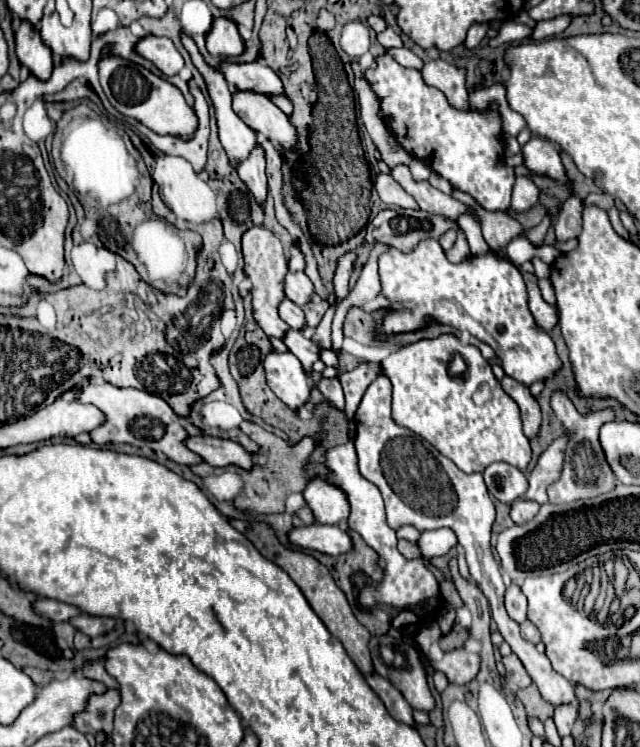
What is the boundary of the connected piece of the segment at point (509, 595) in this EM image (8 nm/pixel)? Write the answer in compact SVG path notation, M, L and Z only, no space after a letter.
M511 583L507 587L507 593L505 593L505 609L509 613L511 619L523 623L525 621L525 613L527 613L527 597L523 595L523 591L519 589L519 585Z

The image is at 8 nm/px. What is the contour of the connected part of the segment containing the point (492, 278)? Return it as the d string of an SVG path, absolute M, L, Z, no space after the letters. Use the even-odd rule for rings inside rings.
M421 239L407 255L389 245L389 249L379 255L379 277L381 295L391 303L391 313L387 313L375 329L375 339L421 331L429 321L445 323L459 331L467 329L473 337L493 347L503 371L525 387L555 377L563 367L553 339L547 331L539 331L527 307L523 275L511 261L493 251L479 257L469 255L461 263L451 263L437 239ZM405 303L413 303L413 307Z

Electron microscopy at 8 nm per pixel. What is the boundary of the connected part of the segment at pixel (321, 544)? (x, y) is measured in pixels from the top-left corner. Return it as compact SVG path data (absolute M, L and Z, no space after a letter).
M293 516L293 526L295 529L291 529L287 537L293 545L301 549L319 551L325 555L341 555L351 549L351 537L337 525L321 525L321 523L304 525L300 518Z

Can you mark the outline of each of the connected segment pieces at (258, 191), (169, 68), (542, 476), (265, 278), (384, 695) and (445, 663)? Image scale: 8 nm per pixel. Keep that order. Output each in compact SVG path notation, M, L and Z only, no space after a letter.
M261 145L259 149L255 149L255 153L251 153L247 161L243 161L243 165L239 165L237 173L241 181L247 185L247 189L251 191L251 195L255 197L257 205L263 207L267 201L267 177L265 177L265 159L263 159Z
M147 35L145 39L137 41L135 53L151 61L165 75L177 75L183 69L183 57L169 37Z
M559 437L551 443L551 447L539 457L537 467L529 475L529 489L523 495L529 501L537 501L539 505L547 503L547 485L559 477L559 469L563 467L563 445L567 445L567 437Z
M251 227L245 235L243 235L243 257L245 257L245 275L251 279L253 287L253 313L255 313L255 321L261 325L261 329L275 339L283 339L287 331L291 331L291 327L279 317L279 303L285 299L285 275L287 275L287 259L283 255L283 247L281 241L265 227Z
M375 673L375 677L365 677L367 683L371 685L371 689L381 697L381 701L385 703L387 711L391 713L391 717L395 717L397 721L405 723L405 725L411 725L411 727L417 727L415 719L413 719L413 709L411 705L405 701L405 697L383 677L379 677Z
M455 649L443 655L441 661L431 663L435 671L443 671L451 683L467 685L479 673L481 659L477 653L469 653L465 649Z

